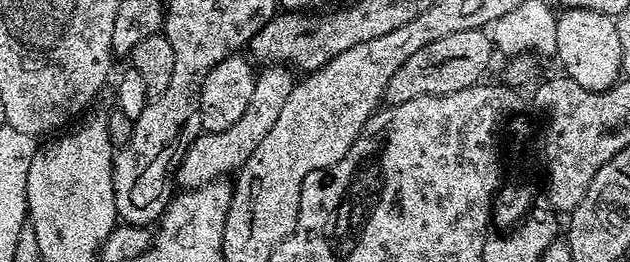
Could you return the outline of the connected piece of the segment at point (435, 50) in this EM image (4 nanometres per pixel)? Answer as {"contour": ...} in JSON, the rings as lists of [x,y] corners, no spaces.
{"contour":[[[467,29],[463,33],[451,33],[451,37],[439,37],[439,41],[431,41],[431,45],[423,45],[419,53],[411,53],[391,81],[387,81],[384,102],[392,105],[411,101],[415,97],[428,95],[446,95],[459,93],[459,89],[467,89],[482,82],[489,62],[495,56],[493,40],[481,29]]]}

